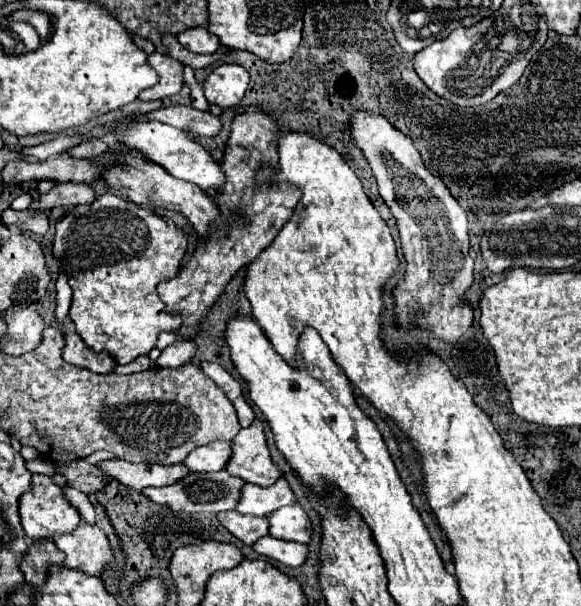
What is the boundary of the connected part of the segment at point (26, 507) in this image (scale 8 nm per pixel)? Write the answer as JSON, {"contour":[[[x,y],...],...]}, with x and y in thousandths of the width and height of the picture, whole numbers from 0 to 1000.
{"contour":[[[72,782],[55,785],[55,805],[48,812],[41,812],[41,818],[34,818],[31,845],[34,845],[38,871],[41,871],[45,884],[55,891],[83,888],[96,878],[120,878],[120,875],[131,875],[131,868],[138,865],[138,848],[114,825],[110,809],[103,802],[96,802],[86,785],[72,785]]]}

